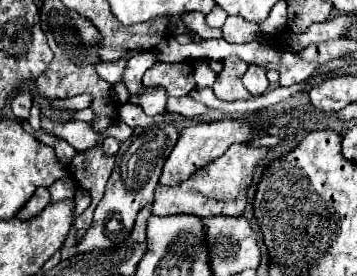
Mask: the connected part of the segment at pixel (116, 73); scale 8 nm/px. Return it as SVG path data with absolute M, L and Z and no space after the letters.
M125 55L121 61L113 61L113 63L99 63L97 73L102 79L112 85L121 83L123 73L125 73L125 69L127 69L127 61L129 61L129 57Z

